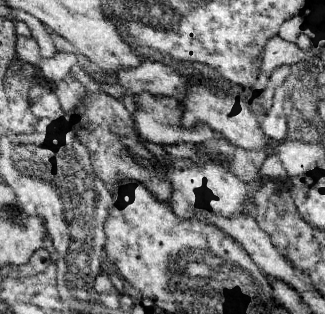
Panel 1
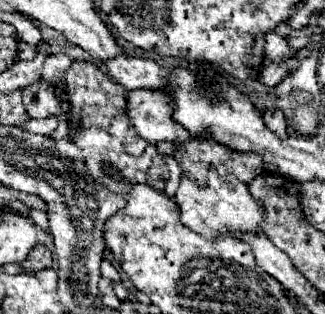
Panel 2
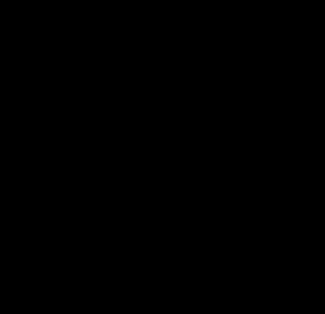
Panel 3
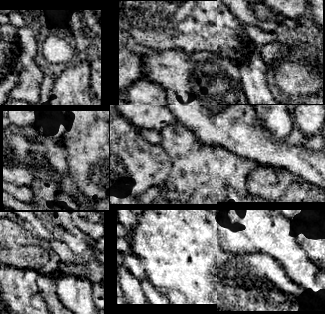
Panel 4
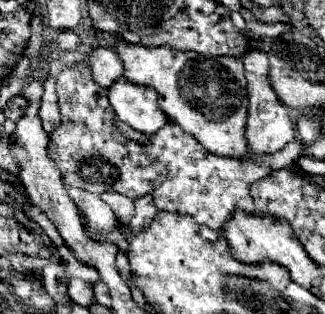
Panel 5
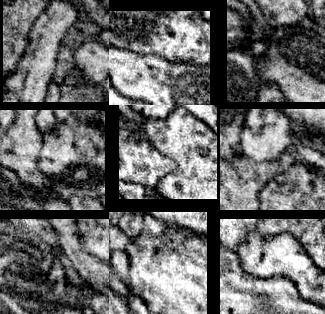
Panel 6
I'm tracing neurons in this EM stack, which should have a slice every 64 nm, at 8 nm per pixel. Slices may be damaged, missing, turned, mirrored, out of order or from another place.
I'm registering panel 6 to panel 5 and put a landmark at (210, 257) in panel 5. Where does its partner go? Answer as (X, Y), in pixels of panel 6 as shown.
(200, 260)

